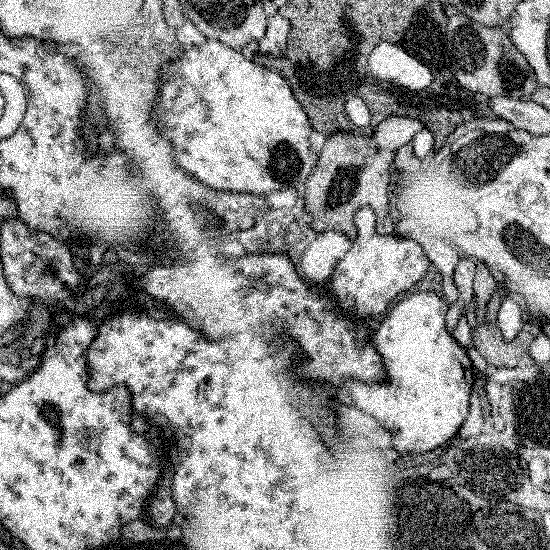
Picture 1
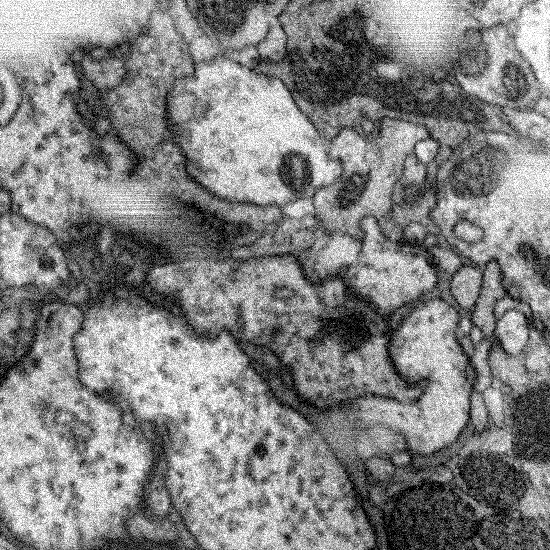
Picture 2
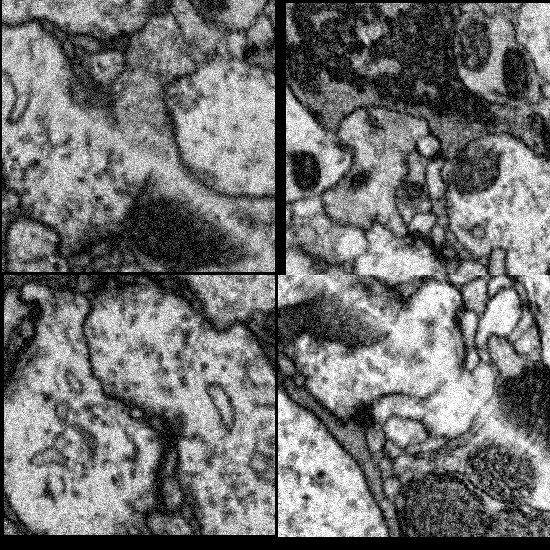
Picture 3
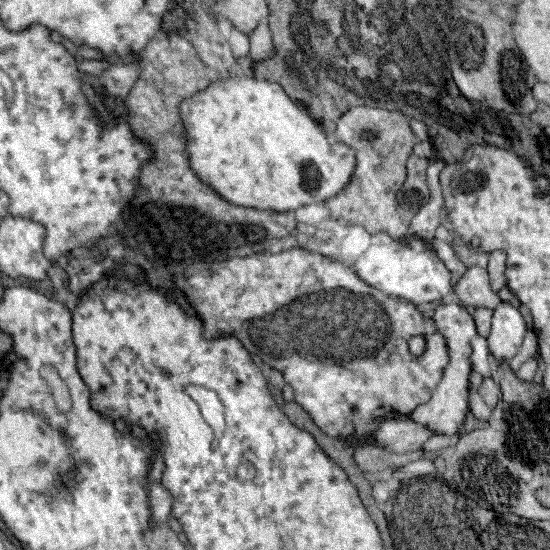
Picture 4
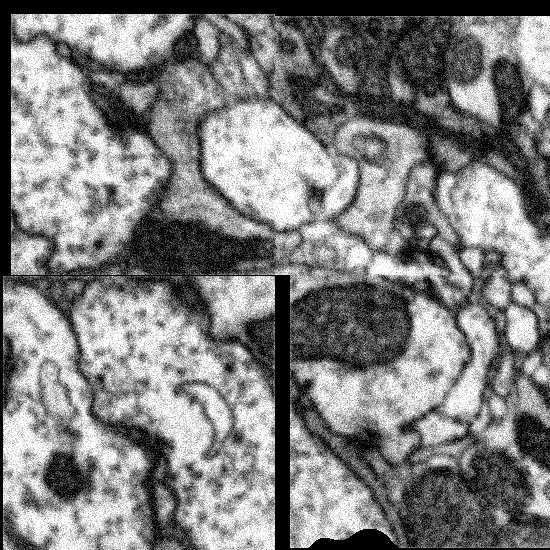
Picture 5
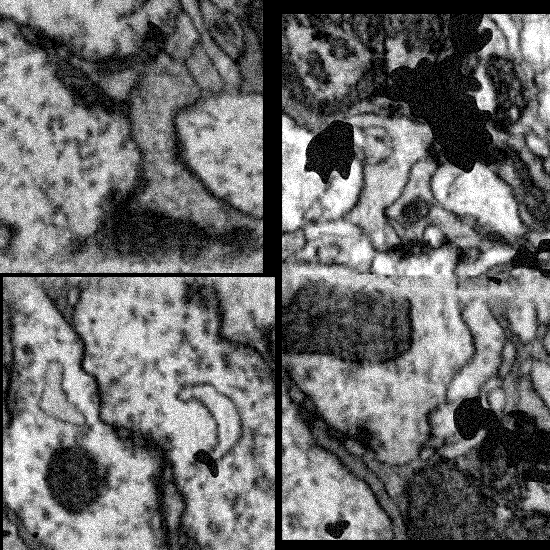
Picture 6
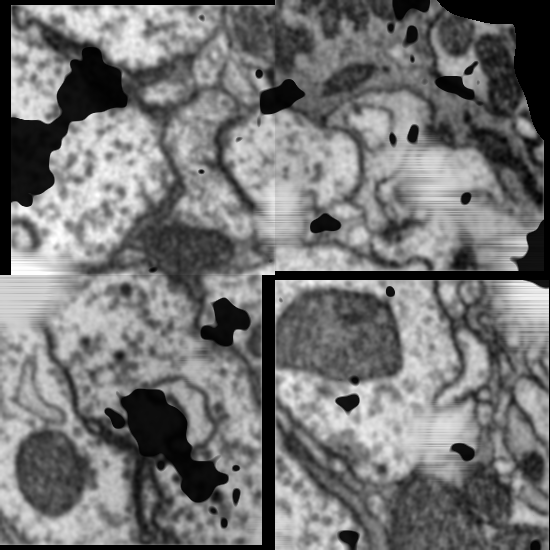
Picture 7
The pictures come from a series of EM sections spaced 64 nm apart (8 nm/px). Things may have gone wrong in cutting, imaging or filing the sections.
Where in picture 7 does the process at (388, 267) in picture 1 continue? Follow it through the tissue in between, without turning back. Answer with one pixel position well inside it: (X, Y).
(440, 241)

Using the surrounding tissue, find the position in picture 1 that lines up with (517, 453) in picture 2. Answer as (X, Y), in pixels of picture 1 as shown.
(512, 445)

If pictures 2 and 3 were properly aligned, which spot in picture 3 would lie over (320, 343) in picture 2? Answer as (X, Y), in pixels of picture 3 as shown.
(331, 336)

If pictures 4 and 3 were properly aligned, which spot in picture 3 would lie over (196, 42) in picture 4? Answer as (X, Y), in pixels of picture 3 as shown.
(189, 32)

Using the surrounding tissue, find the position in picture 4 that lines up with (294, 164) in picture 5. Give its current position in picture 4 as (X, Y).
(295, 149)

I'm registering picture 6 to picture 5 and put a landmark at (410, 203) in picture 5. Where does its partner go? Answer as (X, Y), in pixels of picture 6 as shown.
(410, 201)

